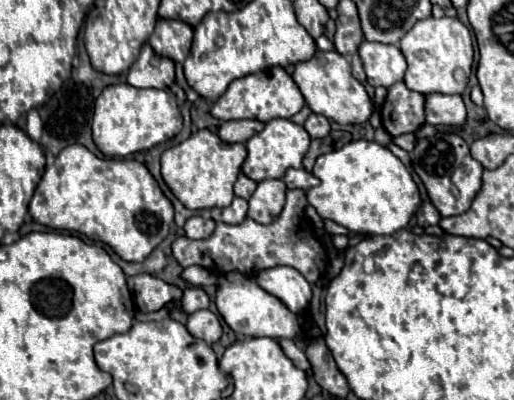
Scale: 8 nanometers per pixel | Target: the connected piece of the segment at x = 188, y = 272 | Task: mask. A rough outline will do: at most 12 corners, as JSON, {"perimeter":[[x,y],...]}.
{"perimeter":[[197,267],[183,269],[183,279],[197,287],[217,285],[211,271]]}

